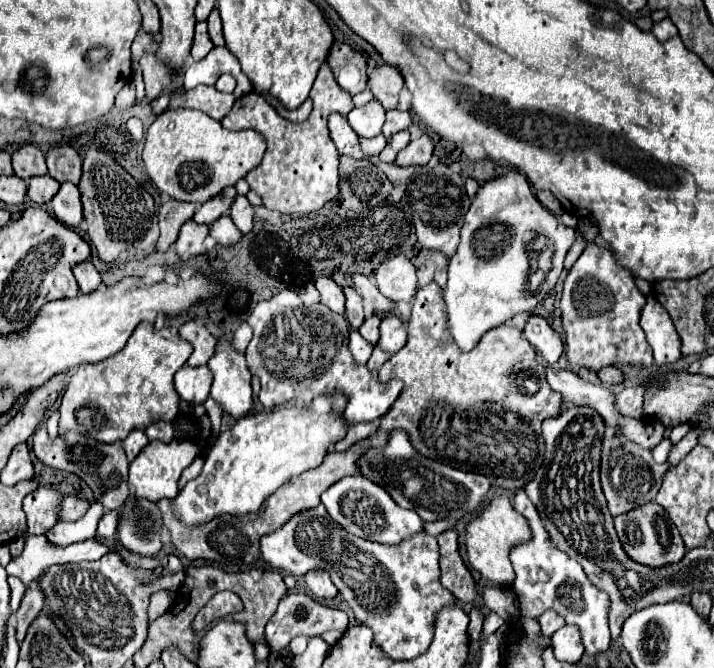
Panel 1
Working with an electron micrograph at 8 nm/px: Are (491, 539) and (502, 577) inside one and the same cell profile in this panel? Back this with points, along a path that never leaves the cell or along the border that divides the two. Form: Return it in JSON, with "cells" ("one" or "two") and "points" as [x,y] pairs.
{"cells":"one","points":[[493,559]]}

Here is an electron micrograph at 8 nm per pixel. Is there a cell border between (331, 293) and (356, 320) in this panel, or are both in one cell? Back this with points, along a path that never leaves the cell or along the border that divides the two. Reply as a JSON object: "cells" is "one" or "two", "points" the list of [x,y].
{"cells":"two","points":[[343,288],[342,291],[344,292],[346,298],[344,315]]}

